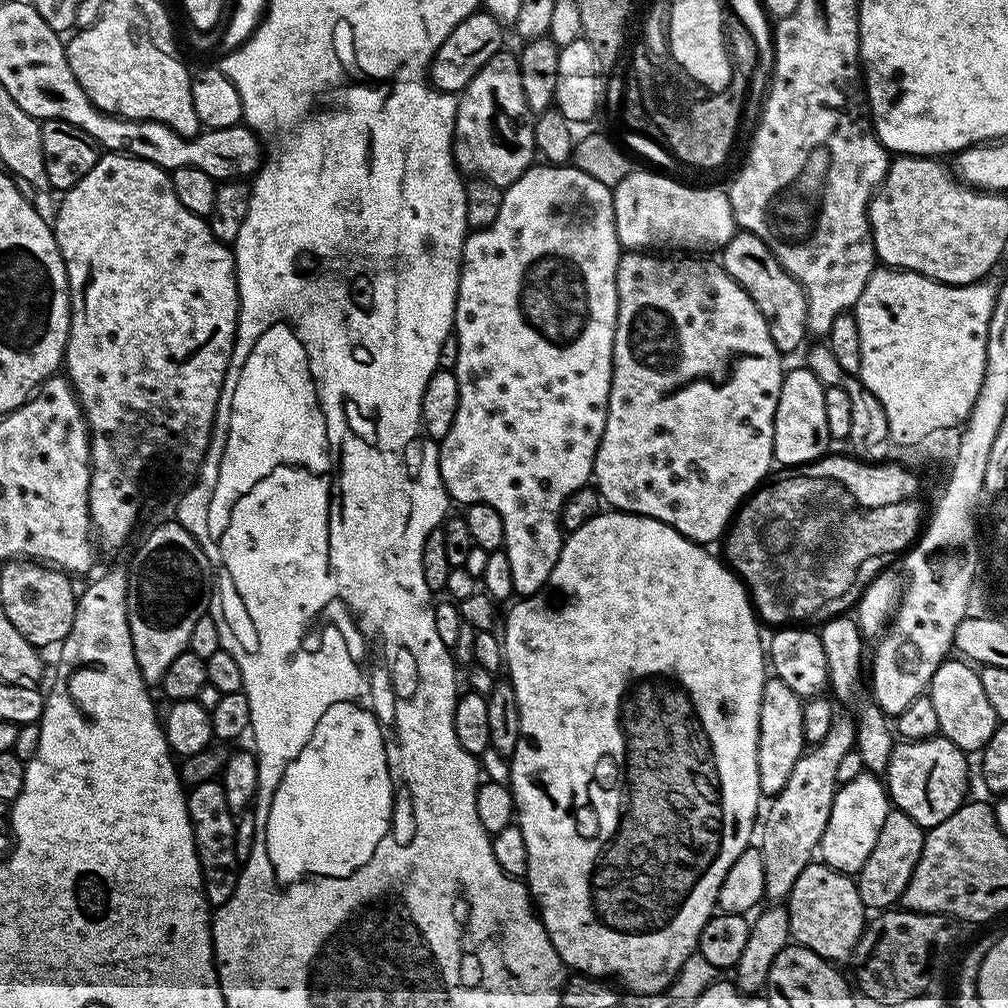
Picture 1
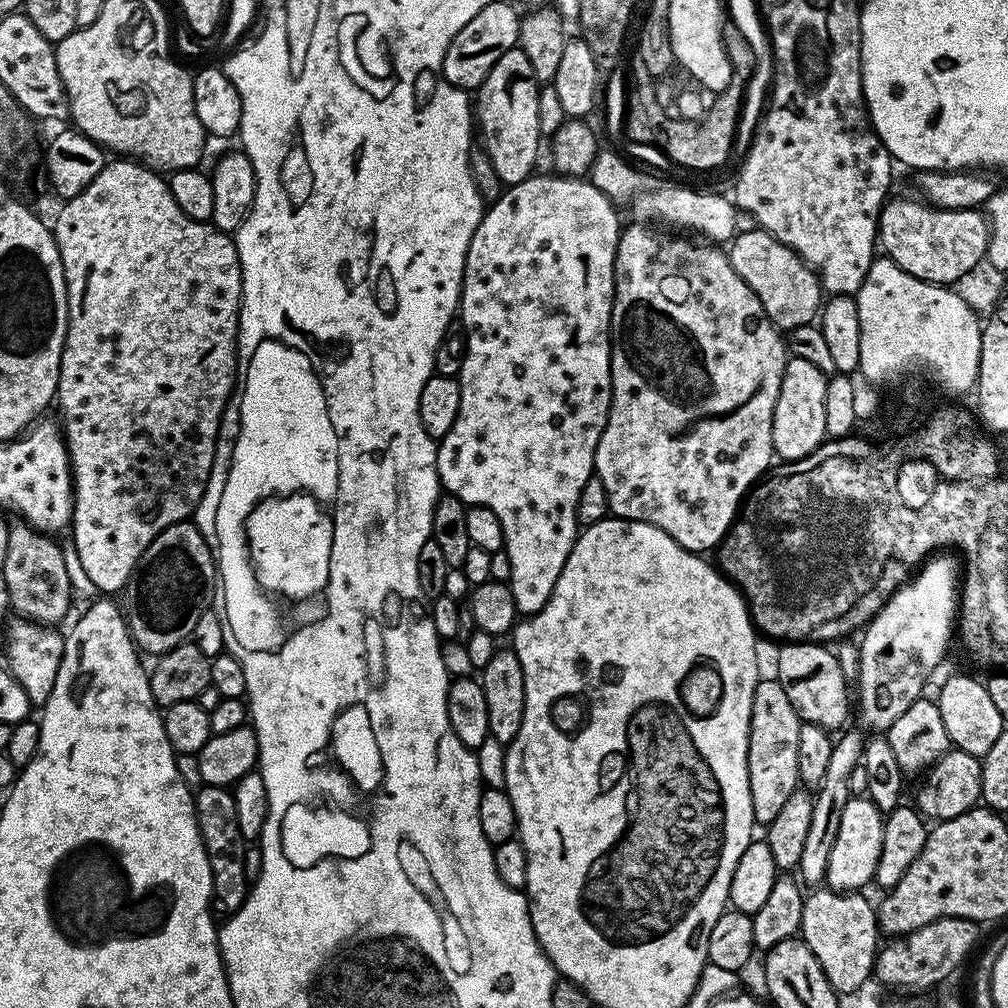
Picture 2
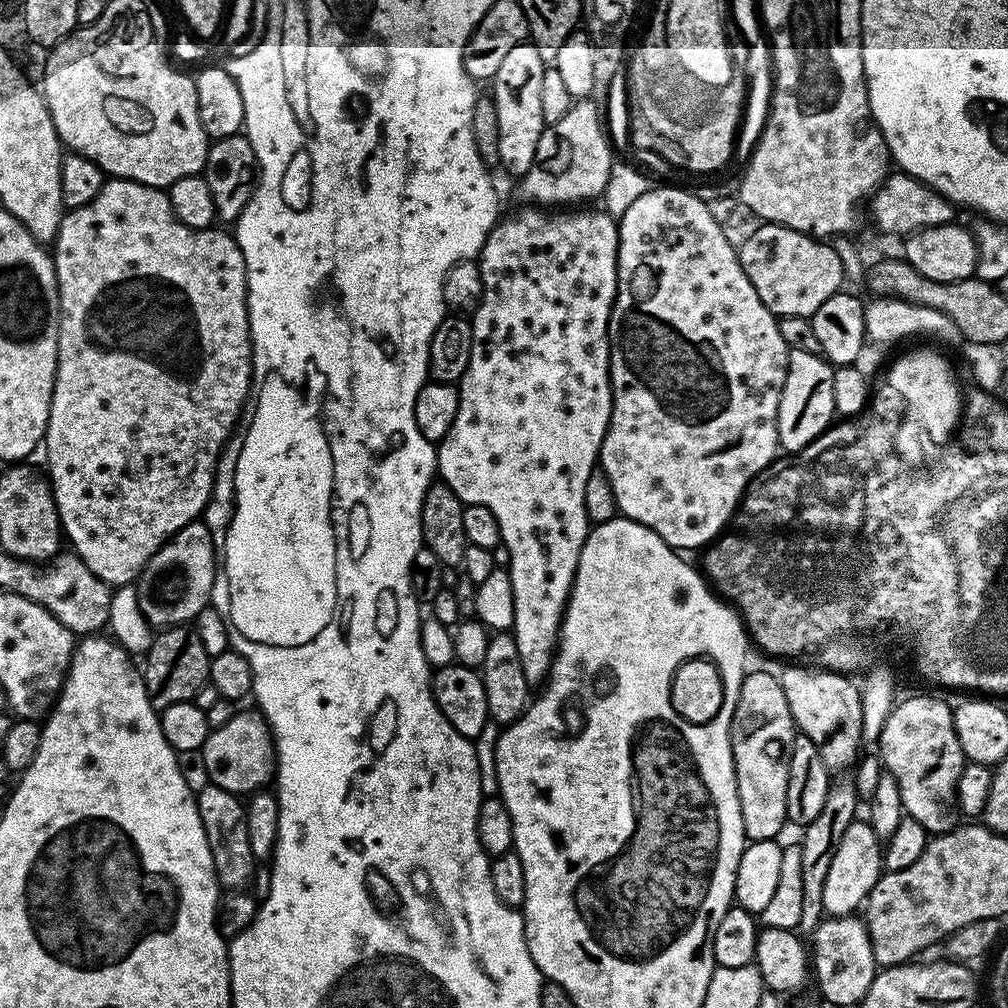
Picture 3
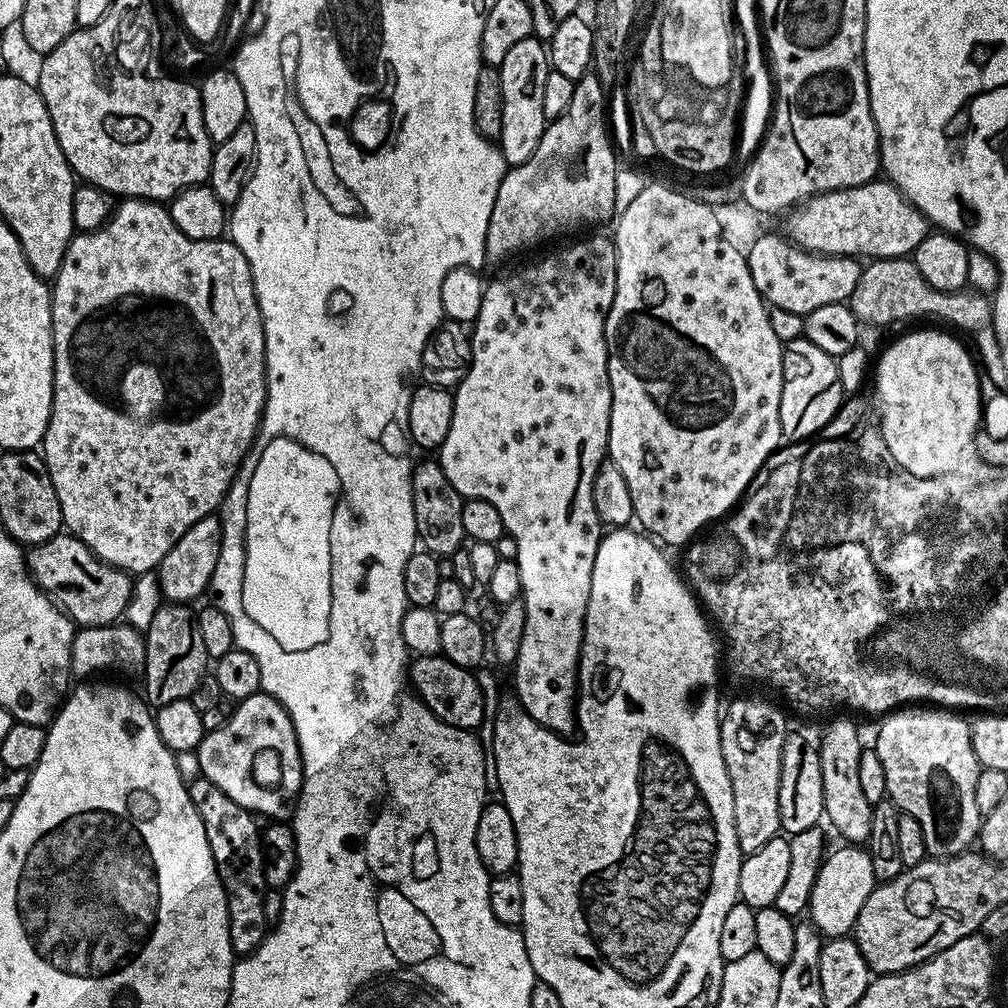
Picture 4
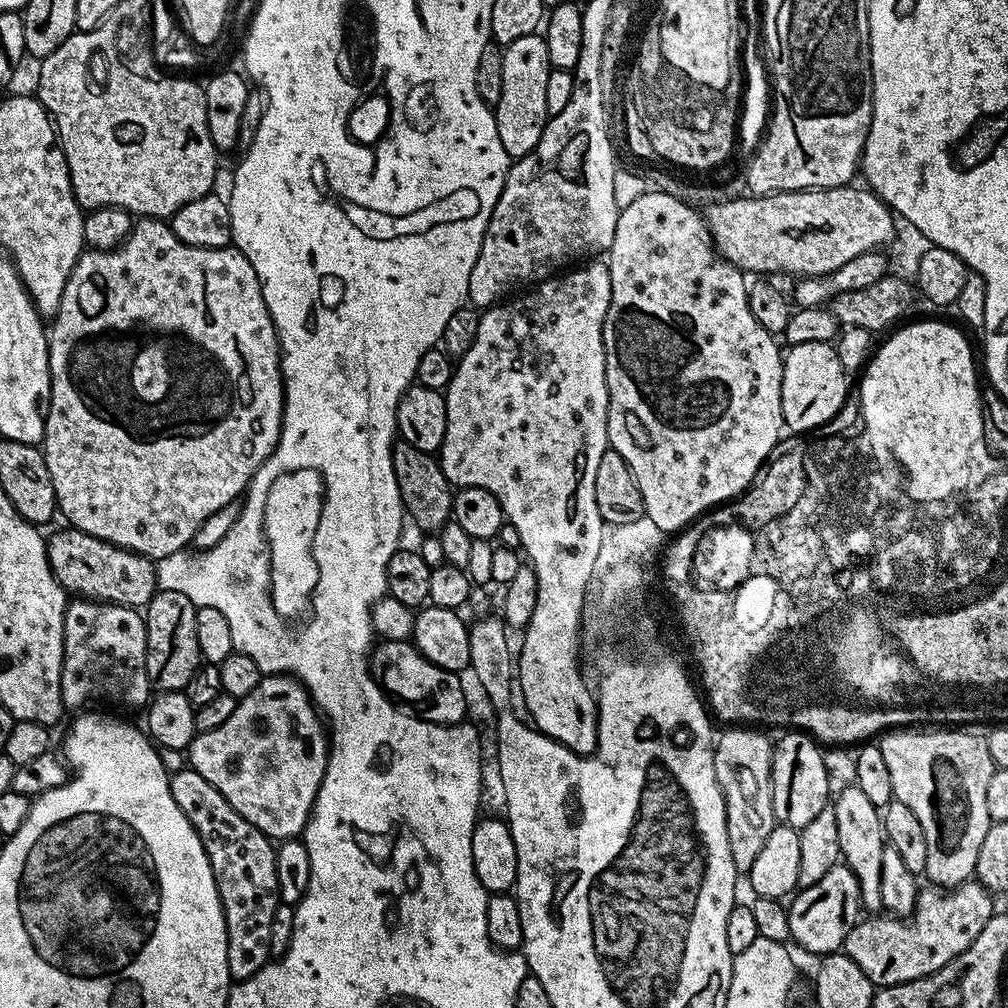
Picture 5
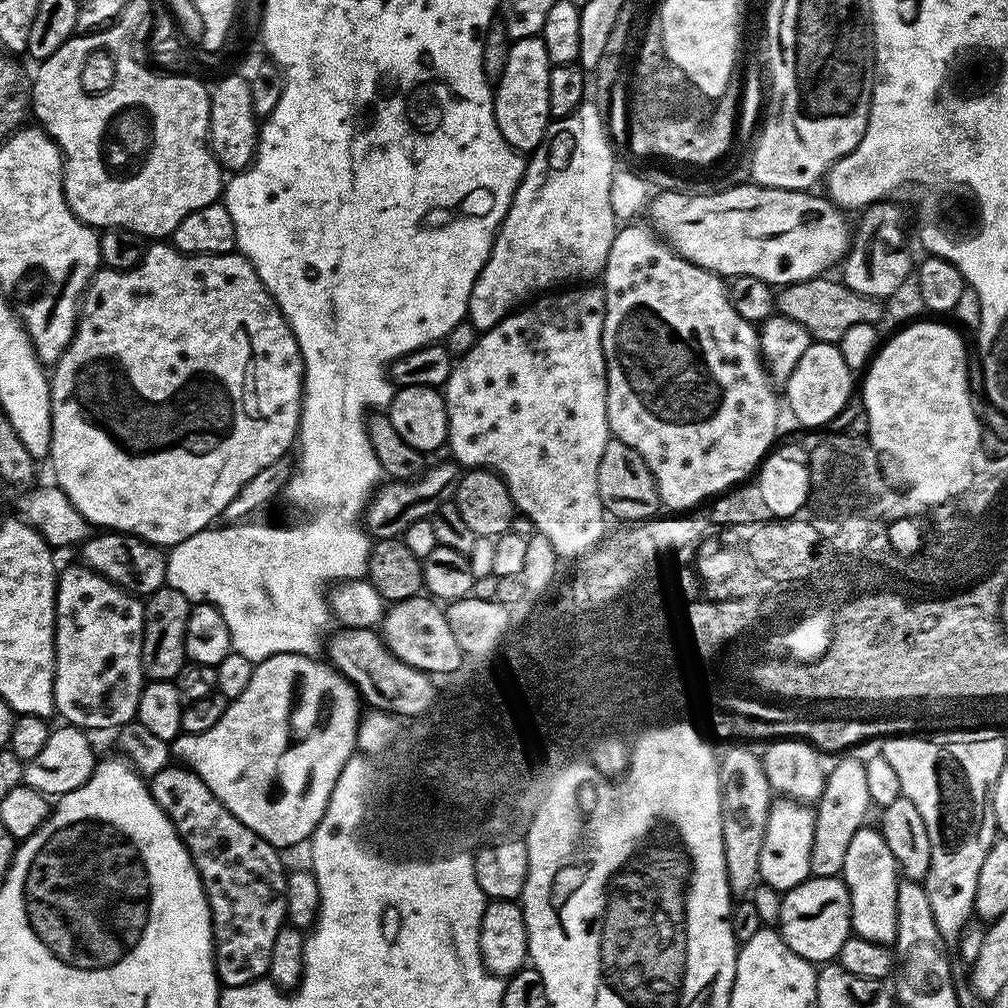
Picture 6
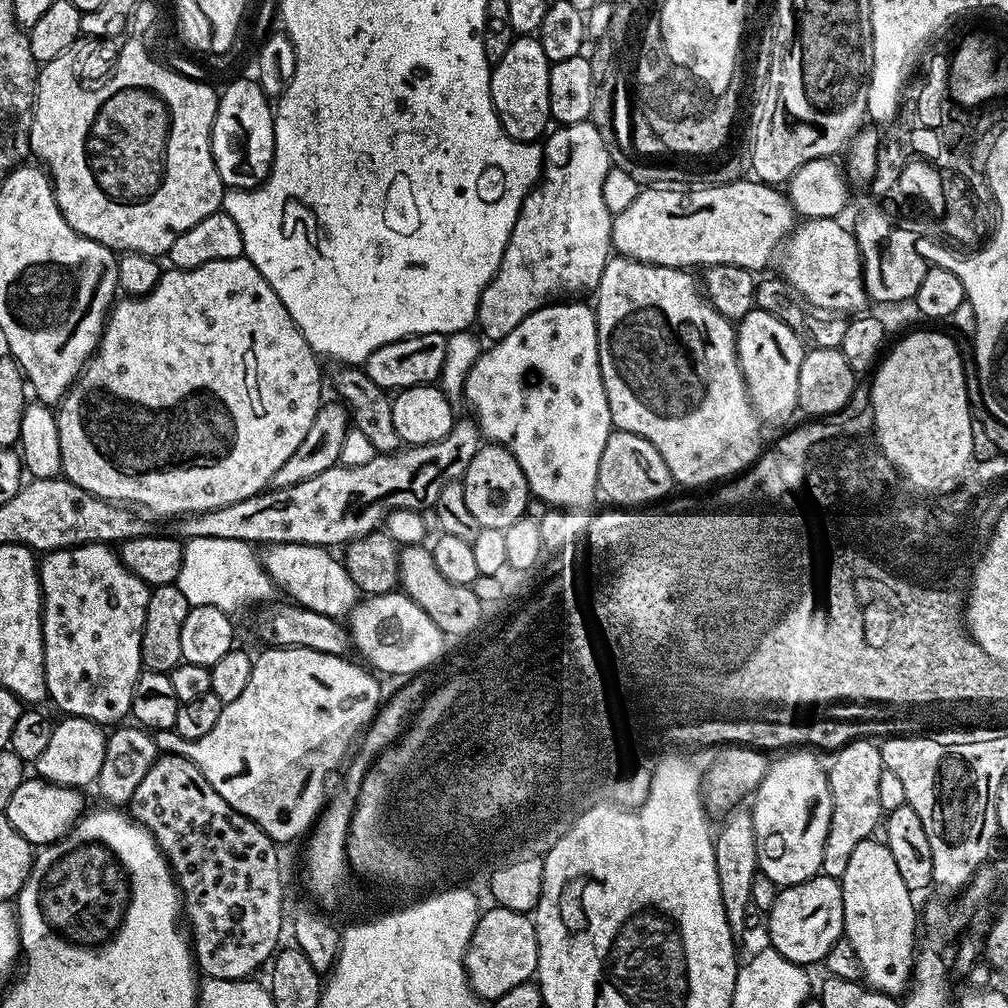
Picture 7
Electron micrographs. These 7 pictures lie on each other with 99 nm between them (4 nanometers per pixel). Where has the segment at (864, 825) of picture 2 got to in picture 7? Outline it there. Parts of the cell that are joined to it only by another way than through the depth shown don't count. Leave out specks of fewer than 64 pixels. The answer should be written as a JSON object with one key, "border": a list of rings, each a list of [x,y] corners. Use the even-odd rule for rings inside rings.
{"border":[[[817,874],[801,884],[781,887],[769,912],[768,936],[771,947],[792,963],[803,966],[819,965],[827,956],[830,946],[844,934],[844,907],[842,890],[837,877]]]}

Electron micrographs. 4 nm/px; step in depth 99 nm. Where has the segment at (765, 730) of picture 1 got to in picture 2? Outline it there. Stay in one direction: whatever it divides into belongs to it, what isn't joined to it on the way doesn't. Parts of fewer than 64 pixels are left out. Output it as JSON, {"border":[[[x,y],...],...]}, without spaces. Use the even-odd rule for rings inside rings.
{"border":[[[764,678],[754,690],[750,734],[748,735],[748,777],[750,778],[750,802],[754,806],[757,825],[774,822],[782,802],[800,784],[798,774],[798,742],[800,741],[800,715],[790,706],[786,690],[775,678]]]}

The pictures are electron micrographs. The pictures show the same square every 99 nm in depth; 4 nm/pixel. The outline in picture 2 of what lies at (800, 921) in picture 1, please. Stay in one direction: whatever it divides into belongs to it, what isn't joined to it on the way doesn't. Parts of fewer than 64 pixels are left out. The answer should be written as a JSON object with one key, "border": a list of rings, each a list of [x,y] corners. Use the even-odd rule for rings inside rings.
{"border":[[[820,886],[805,895],[802,906],[799,935],[814,958],[818,958],[830,986],[838,994],[858,990],[874,976],[878,953],[876,908],[860,895],[864,894],[833,892],[827,886]]]}

